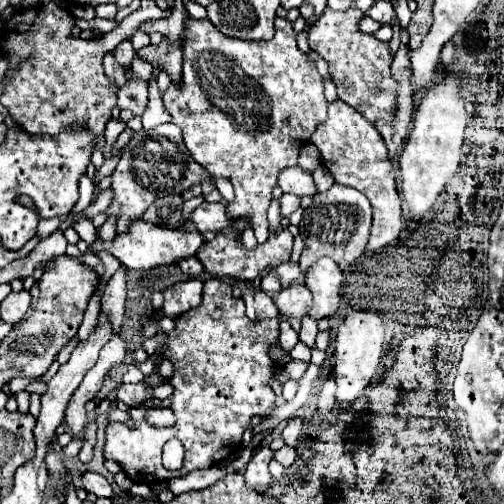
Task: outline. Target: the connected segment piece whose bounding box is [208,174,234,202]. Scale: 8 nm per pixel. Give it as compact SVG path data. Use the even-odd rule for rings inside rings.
M208 176L212 182L214 182L215 187L218 188L218 192L220 192L220 196L224 198L224 200L234 200L234 190L232 190L232 184L230 184L230 180L226 180L226 178L220 178L220 176Z

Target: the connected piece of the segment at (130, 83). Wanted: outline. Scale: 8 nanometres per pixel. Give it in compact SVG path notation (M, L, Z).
M126 68L126 84L118 90L118 108L132 110L134 114L144 114L148 104L148 90L146 82L138 80L136 74Z

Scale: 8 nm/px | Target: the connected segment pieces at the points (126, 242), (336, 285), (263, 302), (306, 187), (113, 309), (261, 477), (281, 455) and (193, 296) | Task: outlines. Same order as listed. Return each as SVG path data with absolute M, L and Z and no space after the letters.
M136 218L132 220L128 232L122 232L122 234L116 234L114 240L102 240L100 236L96 238L96 246L92 248L94 254L100 254L100 252L108 252L112 254L114 258L120 260L122 266L126 268L136 268L136 270L152 270L156 266L168 266L168 264L176 264L178 260L182 258L190 258L198 252L198 248L202 246L204 242L204 236L200 232L188 232L184 228L178 228L178 230L170 230L170 228L162 228L162 226L156 226L152 222L146 222L142 218Z
M320 258L314 266L308 268L306 286L314 296L308 316L314 320L328 318L338 310L340 288L342 288L342 270L332 258Z
M256 290L254 308L256 308L256 316L258 318L276 318L276 316L280 316L276 306L274 306L274 302L272 302L272 298L262 290Z
M290 166L286 170L280 170L278 186L282 188L282 192L292 192L296 196L314 196L316 194L312 174L308 170L302 170L300 166Z
M118 268L116 274L106 282L100 304L104 314L114 322L114 334L120 330L124 320L124 300L126 300L126 268Z
M268 444L260 446L260 448L254 452L252 460L250 460L248 466L246 466L246 474L244 474L248 488L252 488L252 490L256 490L256 492L266 492L266 488L268 488L270 482L272 482L272 476L270 476L270 472L268 472L270 460L272 460L272 450L270 450Z
M284 446L274 452L274 460L278 460L284 468L288 468L296 460L296 450L292 446Z
M192 278L186 282L178 282L170 288L164 288L162 294L164 294L164 314L168 318L176 318L182 312L200 306L200 302L202 302L202 280Z

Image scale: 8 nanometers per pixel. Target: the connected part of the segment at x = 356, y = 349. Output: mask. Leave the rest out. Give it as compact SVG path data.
M352 312L342 320L342 324L336 328L334 364L332 364L332 374L338 386L334 394L336 402L354 402L360 396L360 392L370 384L380 362L382 342L384 342L384 324L378 314Z

